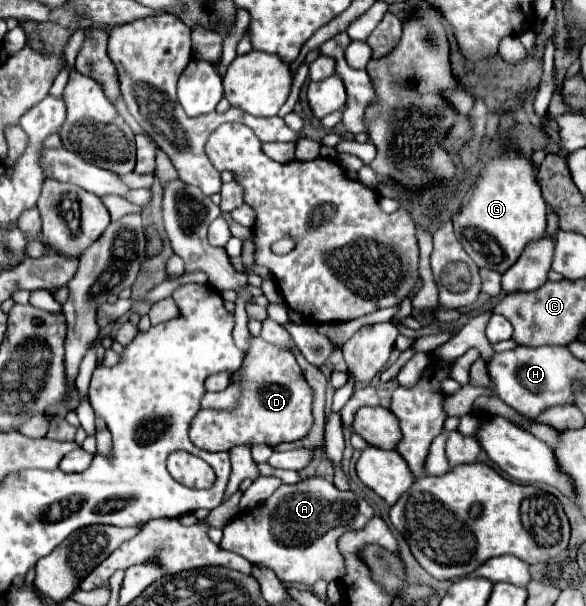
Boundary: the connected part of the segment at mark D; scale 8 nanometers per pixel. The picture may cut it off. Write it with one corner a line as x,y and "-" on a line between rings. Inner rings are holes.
253,337
243,369
233,375
233,381
237,381
239,377
243,381
243,391
239,407
235,411
203,409
193,419
189,435
199,449
211,453
229,451
237,445
235,437
239,437
239,445
243,445
249,441
297,441
309,433
309,429
313,427
313,389
305,381
301,367
297,365
291,351
285,351
285,347
273,347
261,337

